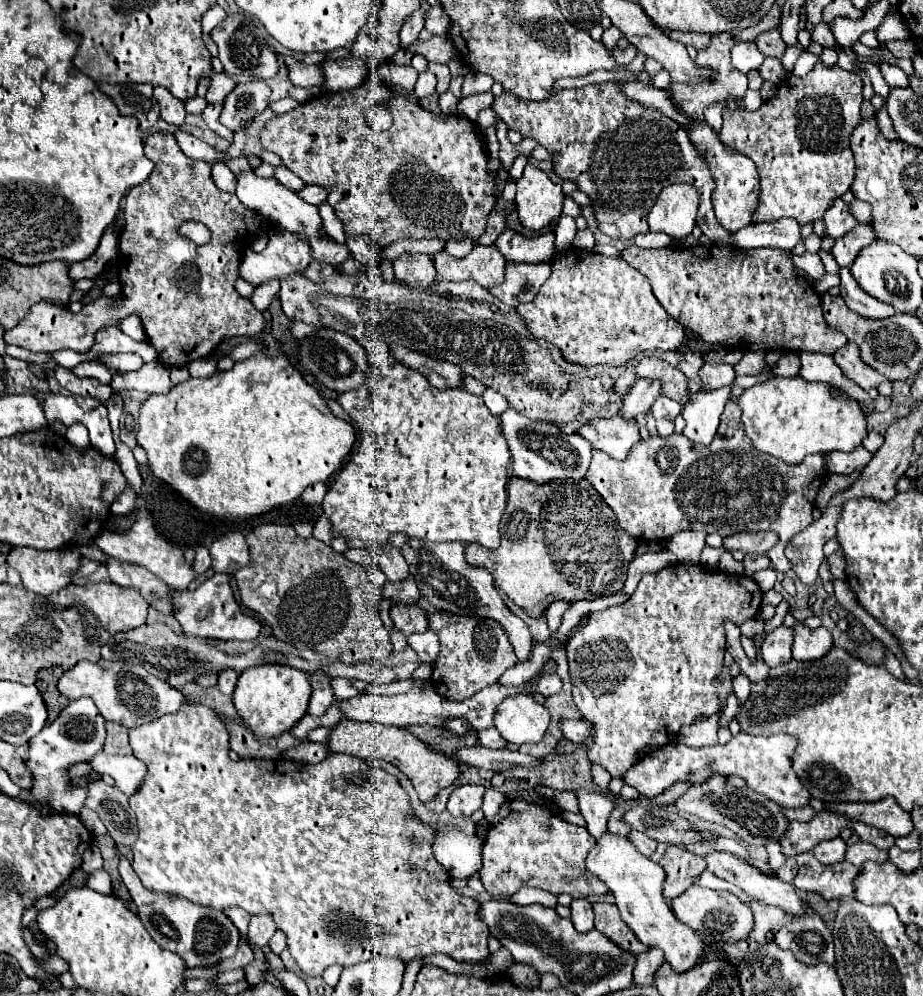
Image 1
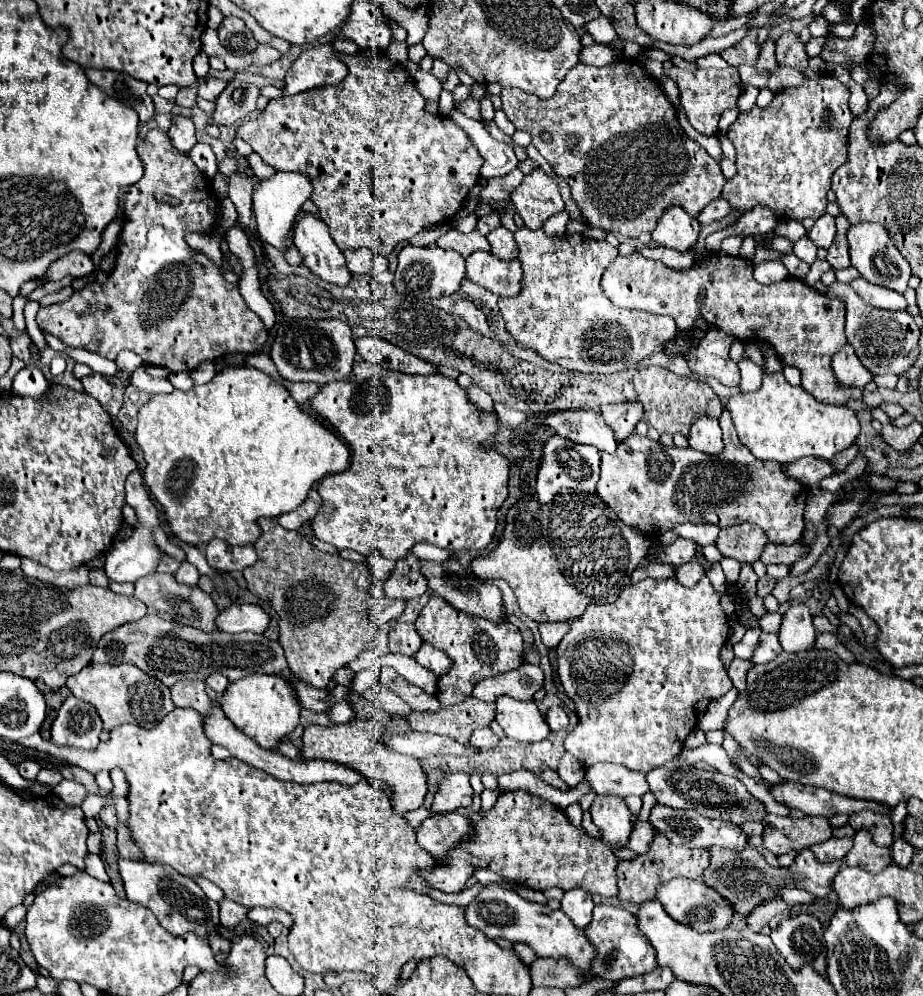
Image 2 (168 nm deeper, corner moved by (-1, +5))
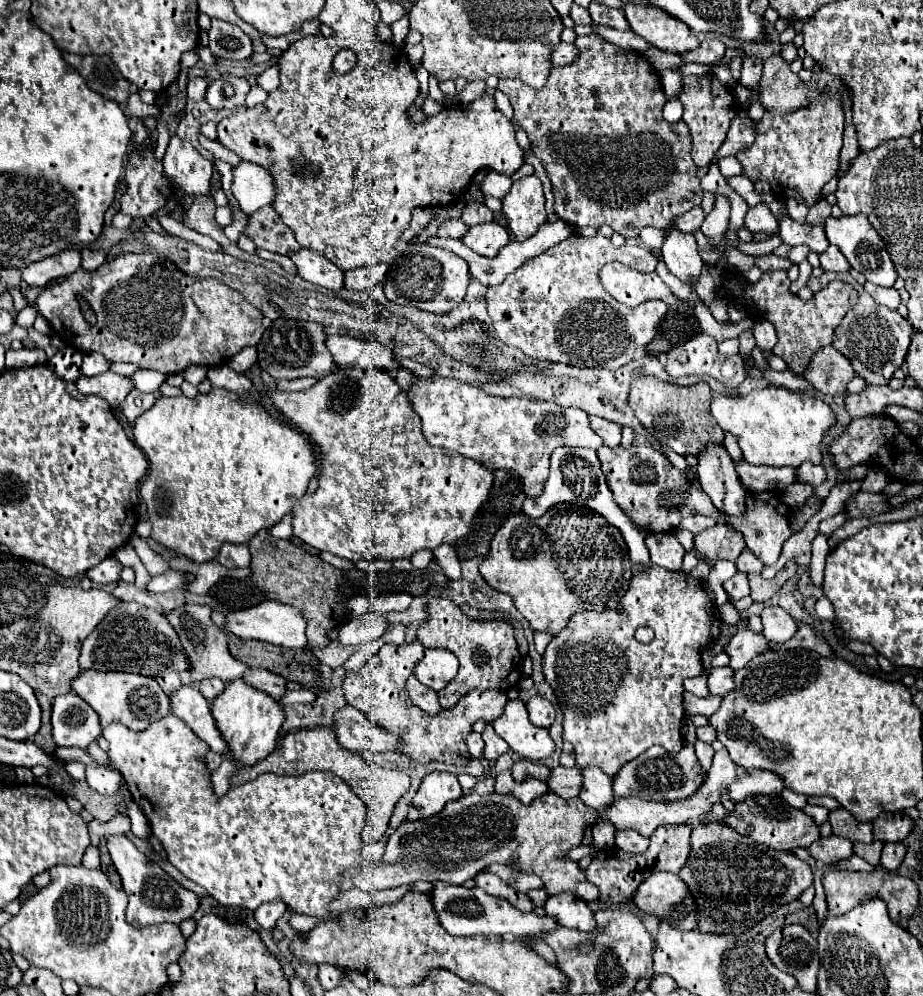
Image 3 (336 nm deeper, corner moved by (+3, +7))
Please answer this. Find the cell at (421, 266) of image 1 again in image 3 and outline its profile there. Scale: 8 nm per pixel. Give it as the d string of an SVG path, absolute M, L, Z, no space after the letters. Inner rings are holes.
M415 243L389 265L385 297L397 305L411 305L427 313L443 315L453 311L465 299L469 279L469 265L459 255L429 243Z

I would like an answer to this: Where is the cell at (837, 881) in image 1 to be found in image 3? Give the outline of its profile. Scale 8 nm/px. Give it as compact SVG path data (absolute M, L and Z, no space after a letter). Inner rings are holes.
M707 823L693 829L691 853L679 877L697 903L697 929L715 935L743 935L745 929L751 929L781 905L799 899L813 883L811 867L797 855L761 847L723 823Z

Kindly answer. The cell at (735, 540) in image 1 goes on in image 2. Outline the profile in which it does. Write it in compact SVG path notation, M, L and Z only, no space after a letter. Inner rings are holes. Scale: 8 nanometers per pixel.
M741 523L719 531L717 547L725 557L741 563L753 563L761 557L761 549L769 543L765 531L753 523Z

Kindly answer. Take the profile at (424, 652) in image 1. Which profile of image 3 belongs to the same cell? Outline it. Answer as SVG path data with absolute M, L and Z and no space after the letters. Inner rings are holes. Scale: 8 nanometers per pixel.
M425 649L425 657L415 667L415 677L433 691L441 691L457 675L457 669L459 661L451 651Z

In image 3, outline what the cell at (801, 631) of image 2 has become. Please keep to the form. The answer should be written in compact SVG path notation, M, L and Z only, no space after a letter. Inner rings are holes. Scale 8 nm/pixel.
M771 605L765 607L761 619L763 619L763 635L767 641L785 643L797 631L795 619L781 607L771 607Z

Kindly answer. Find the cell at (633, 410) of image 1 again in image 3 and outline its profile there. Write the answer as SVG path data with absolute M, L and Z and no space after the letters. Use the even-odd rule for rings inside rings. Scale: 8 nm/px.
M591 417L591 429L603 439L605 447L617 447L621 441L621 425L605 421L601 417Z

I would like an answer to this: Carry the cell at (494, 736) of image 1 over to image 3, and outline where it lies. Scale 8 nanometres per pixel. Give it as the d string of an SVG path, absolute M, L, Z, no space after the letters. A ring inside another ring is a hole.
M471 733L465 743L467 743L469 755L471 755L473 759L477 759L477 757L483 753L483 739L481 739L481 733Z

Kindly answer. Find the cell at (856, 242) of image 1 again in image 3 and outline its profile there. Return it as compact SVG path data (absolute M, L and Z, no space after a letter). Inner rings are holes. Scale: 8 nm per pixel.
M829 247L825 253L819 255L821 259L821 269L823 271L835 271L835 273L843 273L849 271L849 261L841 255L841 251L837 247Z

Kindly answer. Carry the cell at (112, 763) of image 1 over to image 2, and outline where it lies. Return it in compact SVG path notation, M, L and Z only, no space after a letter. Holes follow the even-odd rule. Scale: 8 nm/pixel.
M111 769L111 779L113 779L113 795L115 797L127 797L129 791L129 783L125 781L125 773L121 773L121 769Z

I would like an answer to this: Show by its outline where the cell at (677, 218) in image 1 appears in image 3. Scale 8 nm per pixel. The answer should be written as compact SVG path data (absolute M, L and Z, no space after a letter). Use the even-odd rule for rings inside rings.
M667 231L667 239L661 249L661 259L665 261L667 269L679 277L685 285L691 285L703 267L703 261L697 253L695 237L681 231Z

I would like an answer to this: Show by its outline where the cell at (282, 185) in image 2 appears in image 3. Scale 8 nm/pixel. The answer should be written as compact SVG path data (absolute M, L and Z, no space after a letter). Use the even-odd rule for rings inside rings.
M241 161L233 167L231 193L237 199L241 211L251 215L261 207L271 205L275 197L273 177L263 167L253 165L249 161Z

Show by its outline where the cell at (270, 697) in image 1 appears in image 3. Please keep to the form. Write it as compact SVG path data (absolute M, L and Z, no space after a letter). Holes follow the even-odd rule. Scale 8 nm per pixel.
M241 679L227 683L225 691L213 701L211 715L229 747L229 757L245 767L255 765L257 761L265 759L275 749L279 729L285 721L283 709L279 707L279 703L275 699L265 695L263 691L257 691L257 689L241 683Z

